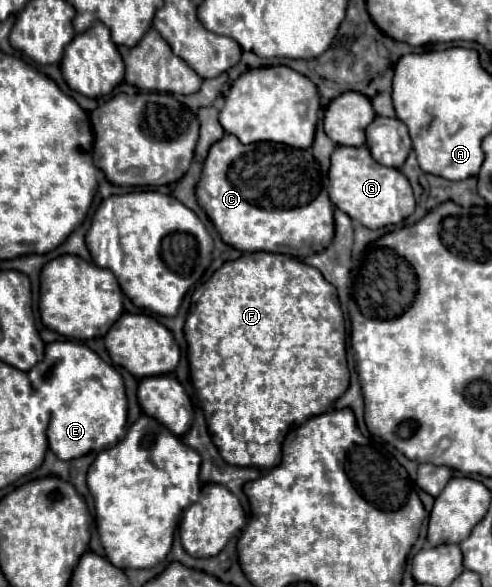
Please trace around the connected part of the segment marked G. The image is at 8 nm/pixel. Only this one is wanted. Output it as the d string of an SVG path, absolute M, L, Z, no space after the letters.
M337 146L331 156L329 170L329 198L331 202L347 212L353 220L361 222L365 228L377 230L389 224L401 224L415 210L415 198L409 180L397 168L381 166L373 160L365 146Z

